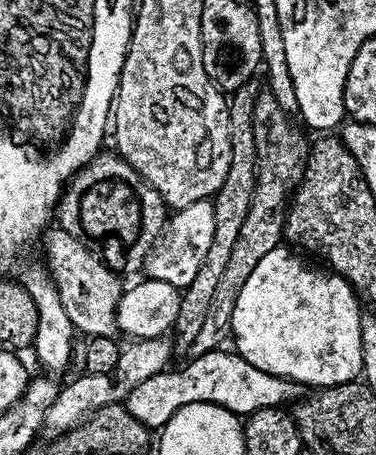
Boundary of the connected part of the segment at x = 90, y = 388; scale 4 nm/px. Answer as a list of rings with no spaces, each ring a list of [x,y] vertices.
[[[171,337],[138,338],[127,343],[118,356],[118,364],[105,374],[81,373],[81,378],[76,378],[72,383],[61,385],[60,395],[50,404],[50,412],[46,412],[45,427],[52,432],[69,431],[73,426],[81,423],[89,414],[102,405],[123,403],[128,393],[142,384],[142,380],[150,380],[150,376],[163,374],[169,365],[174,342]]]

